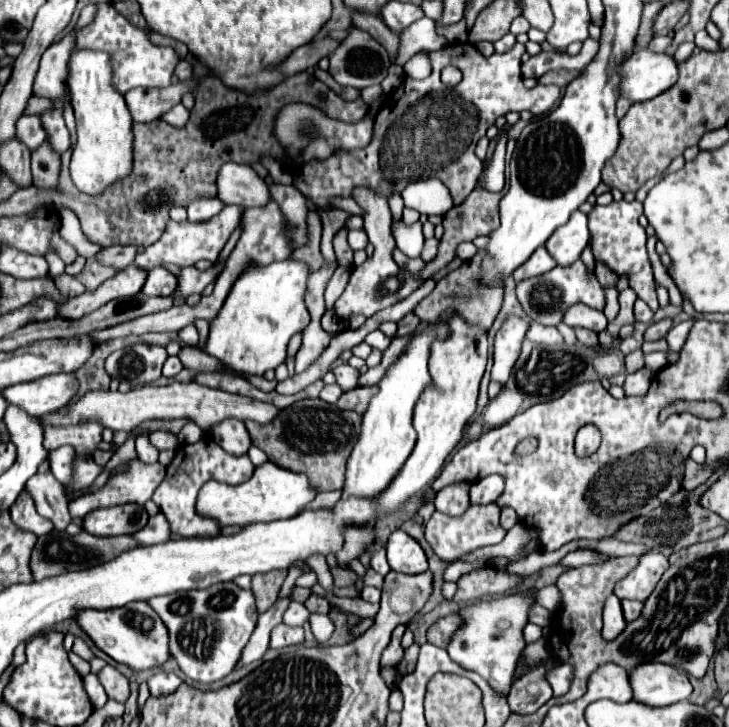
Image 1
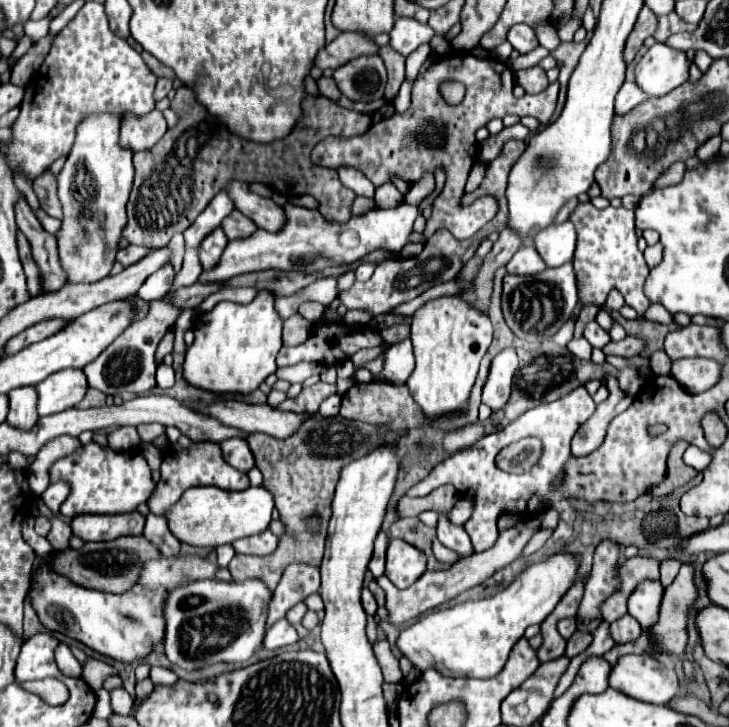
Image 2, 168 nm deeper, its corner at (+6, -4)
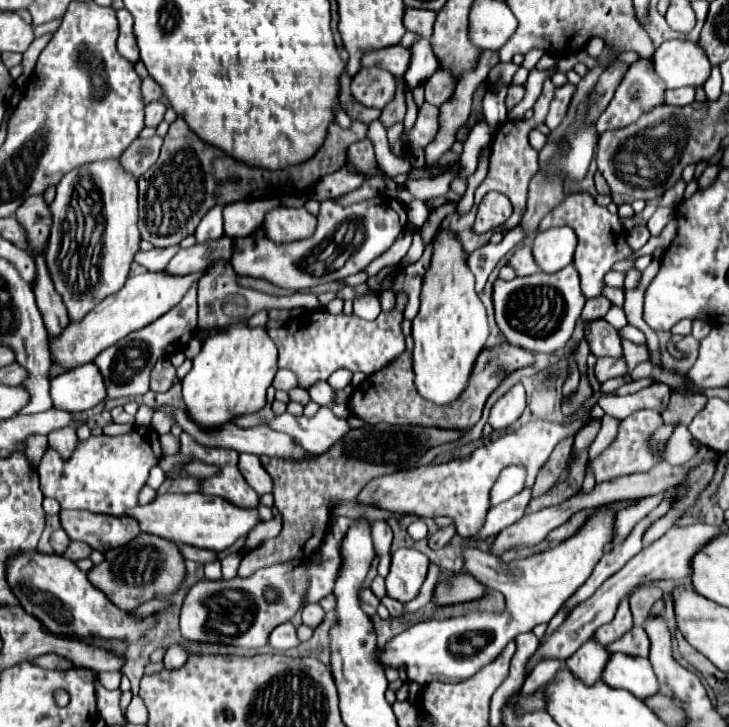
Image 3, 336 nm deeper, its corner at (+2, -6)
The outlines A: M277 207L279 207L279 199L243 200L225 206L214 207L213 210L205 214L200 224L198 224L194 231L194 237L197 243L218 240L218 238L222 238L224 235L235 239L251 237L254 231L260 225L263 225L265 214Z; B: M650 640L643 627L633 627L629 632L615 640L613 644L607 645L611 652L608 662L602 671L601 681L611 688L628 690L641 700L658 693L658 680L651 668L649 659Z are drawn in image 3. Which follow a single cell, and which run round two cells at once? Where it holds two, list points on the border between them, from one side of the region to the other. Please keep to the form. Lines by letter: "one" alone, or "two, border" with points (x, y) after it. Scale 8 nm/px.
A: two, border (223, 206), (222, 226), (225, 234)
B: two, border (611, 653), (613, 651), (621, 651), (630, 655), (648, 657)

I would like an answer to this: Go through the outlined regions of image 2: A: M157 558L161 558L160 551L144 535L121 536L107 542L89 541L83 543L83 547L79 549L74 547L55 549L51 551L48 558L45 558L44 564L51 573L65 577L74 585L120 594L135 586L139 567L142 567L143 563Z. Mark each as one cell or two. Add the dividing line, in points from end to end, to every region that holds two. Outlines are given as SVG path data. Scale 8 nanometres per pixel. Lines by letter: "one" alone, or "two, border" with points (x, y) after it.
A: one

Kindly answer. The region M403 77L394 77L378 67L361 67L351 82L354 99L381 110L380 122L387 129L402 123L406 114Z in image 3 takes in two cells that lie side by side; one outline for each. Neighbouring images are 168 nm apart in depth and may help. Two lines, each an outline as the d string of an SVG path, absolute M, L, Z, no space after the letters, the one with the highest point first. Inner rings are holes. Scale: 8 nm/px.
M361 67L351 82L351 93L357 102L381 111L394 99L396 90L394 75L378 67Z
M395 77L397 90L394 99L383 108L380 115L380 122L387 129L394 127L397 123L402 123L406 114L405 92L403 91L403 77Z

